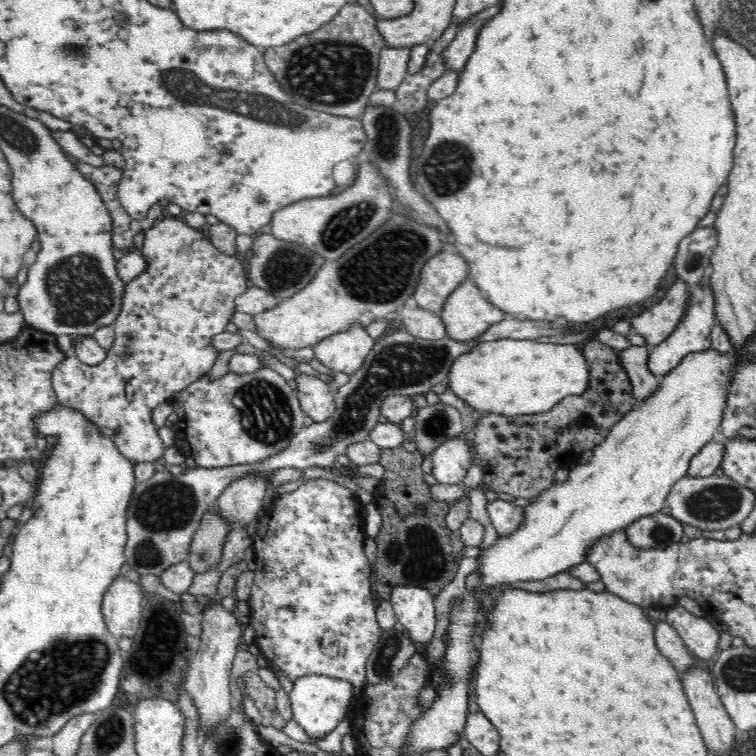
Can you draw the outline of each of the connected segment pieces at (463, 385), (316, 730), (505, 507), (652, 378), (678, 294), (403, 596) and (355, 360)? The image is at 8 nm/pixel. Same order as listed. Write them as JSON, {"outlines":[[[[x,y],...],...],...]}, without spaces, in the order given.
{"outlines":[[[[490,340],[479,342],[451,366],[450,390],[473,410],[504,416],[548,412],[569,393],[583,392],[589,380],[584,356],[569,344],[540,343],[535,340]]],[[[304,673],[294,677],[292,690],[289,694],[293,719],[306,731],[306,734],[315,741],[322,740],[332,732],[340,722],[347,720],[348,708],[351,708],[350,700],[354,697],[352,683],[330,676],[320,676],[319,673]]],[[[498,498],[488,501],[487,513],[500,537],[511,535],[520,525],[524,524],[524,508],[518,507],[511,501]]],[[[631,345],[630,348],[618,351],[618,359],[622,367],[626,369],[630,383],[632,384],[632,395],[640,400],[649,395],[653,388],[658,386],[658,378],[652,373],[648,366],[649,347]]],[[[680,280],[672,284],[658,304],[644,308],[641,314],[630,320],[632,332],[643,336],[649,347],[660,344],[684,316],[689,304],[688,286]]],[[[396,586],[392,596],[388,596],[392,603],[397,622],[403,626],[406,635],[414,642],[428,644],[434,638],[436,632],[436,608],[434,607],[435,596],[425,588],[417,586]]],[[[352,322],[348,328],[322,337],[312,350],[315,360],[332,371],[343,372],[350,377],[362,368],[374,342],[360,322]]]]}

